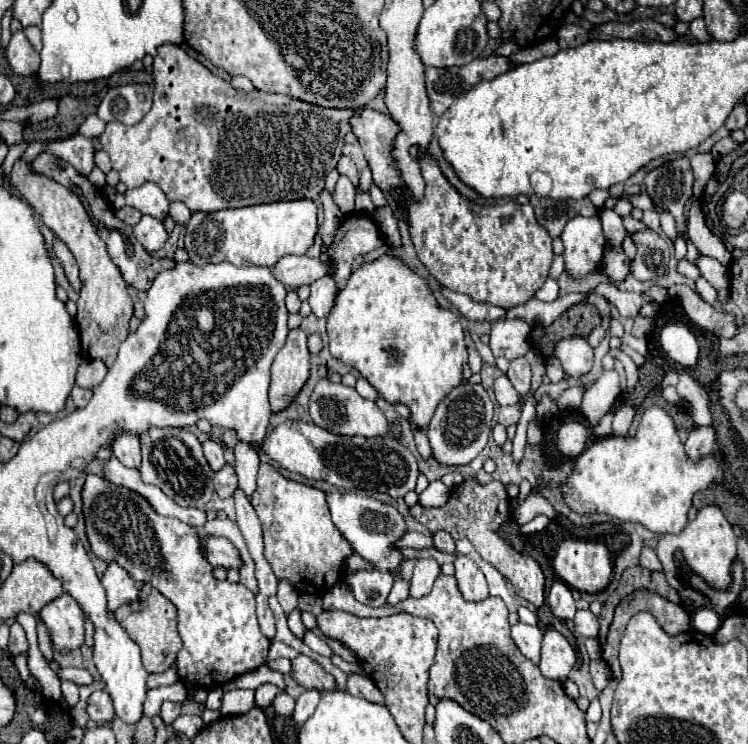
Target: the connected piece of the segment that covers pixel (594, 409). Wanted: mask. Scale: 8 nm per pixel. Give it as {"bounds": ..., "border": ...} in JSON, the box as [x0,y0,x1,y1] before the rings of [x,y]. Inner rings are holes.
{"bounds":[583,369,621,425],"border":[[[615,369],[605,371],[593,387],[589,387],[583,395],[583,413],[587,417],[587,421],[593,425],[595,421],[599,421],[613,405],[613,401],[619,397],[621,393],[621,381],[619,381],[619,373]]]}

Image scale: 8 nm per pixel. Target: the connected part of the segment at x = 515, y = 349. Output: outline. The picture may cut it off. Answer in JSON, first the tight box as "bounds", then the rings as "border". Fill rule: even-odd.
{"bounds":[489,319,529,359],"border":[[[499,319],[493,323],[493,329],[489,333],[491,341],[489,347],[495,357],[505,359],[517,359],[523,357],[529,351],[529,325],[521,319]]]}

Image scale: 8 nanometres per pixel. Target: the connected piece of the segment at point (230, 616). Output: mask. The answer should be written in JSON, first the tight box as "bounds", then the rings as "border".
{"bounds":[83,475,269,691],"border":[[[87,475],[83,487],[83,513],[85,513],[87,537],[95,555],[103,561],[115,559],[121,567],[125,567],[131,573],[135,581],[151,583],[177,607],[179,635],[183,639],[183,647],[177,653],[175,667],[183,683],[197,685],[211,691],[265,663],[269,653],[269,639],[261,633],[255,617],[255,595],[249,589],[245,589],[245,585],[217,581],[211,575],[213,567],[203,557],[201,537],[195,535],[191,525],[155,513],[149,501],[145,501],[139,493],[129,491],[125,487],[117,487],[97,475]]]}

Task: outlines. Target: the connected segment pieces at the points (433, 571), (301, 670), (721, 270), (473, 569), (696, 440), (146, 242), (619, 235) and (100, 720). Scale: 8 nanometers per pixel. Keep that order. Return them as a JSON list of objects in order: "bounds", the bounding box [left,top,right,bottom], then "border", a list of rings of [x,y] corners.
[{"bounds":[411,557,441,597],"border":[[[429,557],[429,559],[417,559],[413,579],[411,579],[411,597],[423,597],[425,593],[431,591],[435,579],[441,575],[441,565]]]},{"bounds":[291,655,337,691],"border":[[[297,655],[293,659],[293,669],[291,677],[303,685],[305,689],[319,689],[319,691],[333,691],[337,689],[337,683],[331,673],[325,673],[319,663],[309,659],[307,655]]]},{"bounds":[695,253,729,301],"border":[[[699,253],[699,259],[697,259],[695,265],[699,267],[701,275],[703,275],[713,287],[717,287],[719,299],[725,301],[725,299],[729,297],[729,291],[727,291],[727,287],[729,287],[729,273],[727,273],[727,267],[721,265],[717,259],[707,257],[707,255],[701,255],[701,253]]]},{"bounds":[453,553,489,601],"border":[[[455,553],[453,565],[455,565],[455,579],[459,585],[459,591],[467,601],[483,601],[485,597],[489,597],[485,575],[475,565],[475,561],[471,561],[461,553]]]},{"bounds":[685,425,717,459],"border":[[[711,425],[697,427],[695,431],[689,433],[689,439],[685,441],[685,451],[691,459],[699,459],[711,453],[713,449],[717,449],[717,441],[715,441],[715,429]]]},{"bounds":[133,215,167,251],"border":[[[143,215],[141,221],[133,227],[135,231],[135,237],[137,241],[149,251],[159,251],[165,241],[167,241],[167,231],[163,227],[163,221],[157,221],[155,217],[149,217],[149,215]]]},{"bounds":[599,207,627,245],"border":[[[601,207],[601,213],[599,213],[599,219],[603,223],[603,233],[607,237],[607,241],[611,245],[621,245],[621,241],[625,239],[627,231],[623,227],[623,219],[609,207]]]},{"bounds":[87,691,115,725],"border":[[[107,691],[91,693],[87,701],[87,715],[89,715],[89,725],[103,725],[105,721],[111,721],[115,717],[113,701]]]}]

